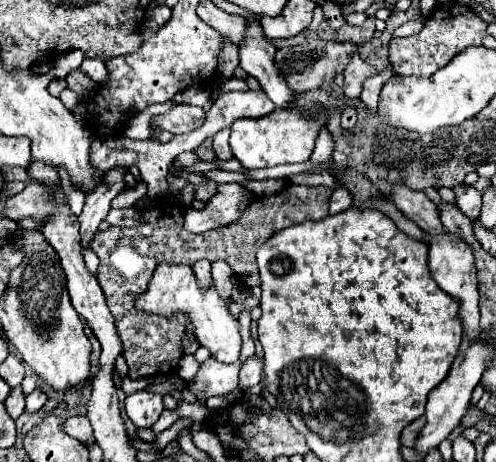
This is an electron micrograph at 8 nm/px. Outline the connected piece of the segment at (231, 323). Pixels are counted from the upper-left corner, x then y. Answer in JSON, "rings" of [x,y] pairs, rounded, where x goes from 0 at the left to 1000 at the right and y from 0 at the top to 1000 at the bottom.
{"rings":[[[323,569],[310,582],[310,595],[294,621],[294,630],[278,634],[270,643],[270,660],[302,682],[323,682],[323,686],[351,686],[359,677],[375,682],[379,699],[391,712],[391,729],[403,747],[419,751],[431,777],[444,786],[472,786],[484,773],[484,751],[488,751],[488,729],[480,712],[480,690],[464,686],[464,647],[448,647],[435,617],[427,613],[423,621],[403,621],[395,591],[383,574],[339,574]]]}

